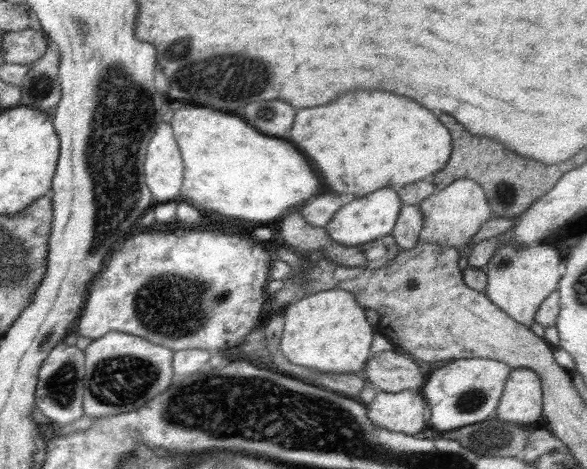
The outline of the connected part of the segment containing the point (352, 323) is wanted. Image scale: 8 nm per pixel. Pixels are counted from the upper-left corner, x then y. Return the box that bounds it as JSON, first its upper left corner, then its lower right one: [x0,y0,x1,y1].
[279,289,376,373]

